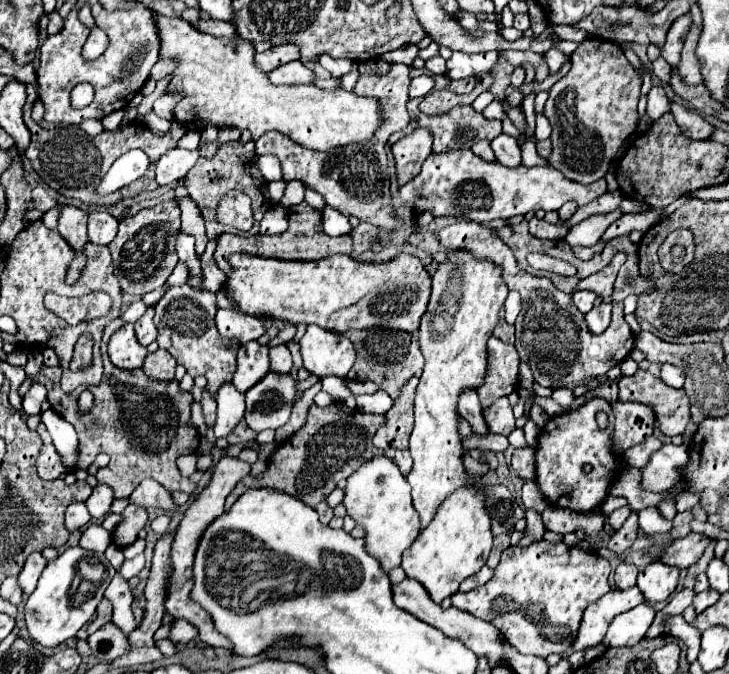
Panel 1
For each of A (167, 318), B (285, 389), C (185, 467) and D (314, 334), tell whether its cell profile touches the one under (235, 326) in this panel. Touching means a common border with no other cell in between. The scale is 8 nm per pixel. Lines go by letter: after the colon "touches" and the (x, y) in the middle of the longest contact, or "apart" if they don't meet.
A: touches (218, 330)
B: apart
C: apart
D: apart

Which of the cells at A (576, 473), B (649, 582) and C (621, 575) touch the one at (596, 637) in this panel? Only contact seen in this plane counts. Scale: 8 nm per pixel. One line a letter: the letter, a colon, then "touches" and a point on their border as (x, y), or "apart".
A: apart
B: touches (641, 592)
C: touches (626, 588)

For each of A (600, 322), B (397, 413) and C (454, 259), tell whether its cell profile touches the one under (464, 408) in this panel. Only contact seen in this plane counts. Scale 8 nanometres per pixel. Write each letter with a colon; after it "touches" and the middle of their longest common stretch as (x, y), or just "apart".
A: apart
B: apart
C: touches (458, 401)

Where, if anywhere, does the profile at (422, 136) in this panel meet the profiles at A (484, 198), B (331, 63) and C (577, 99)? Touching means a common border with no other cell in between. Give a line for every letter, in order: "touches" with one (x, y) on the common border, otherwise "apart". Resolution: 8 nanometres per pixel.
A: touches (420, 170)
B: apart
C: apart

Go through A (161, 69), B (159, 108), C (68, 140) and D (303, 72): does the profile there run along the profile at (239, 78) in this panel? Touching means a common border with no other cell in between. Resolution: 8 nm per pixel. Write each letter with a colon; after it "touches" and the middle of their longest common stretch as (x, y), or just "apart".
A: touches (171, 58)
B: touches (178, 102)
C: touches (180, 124)
D: touches (284, 84)

